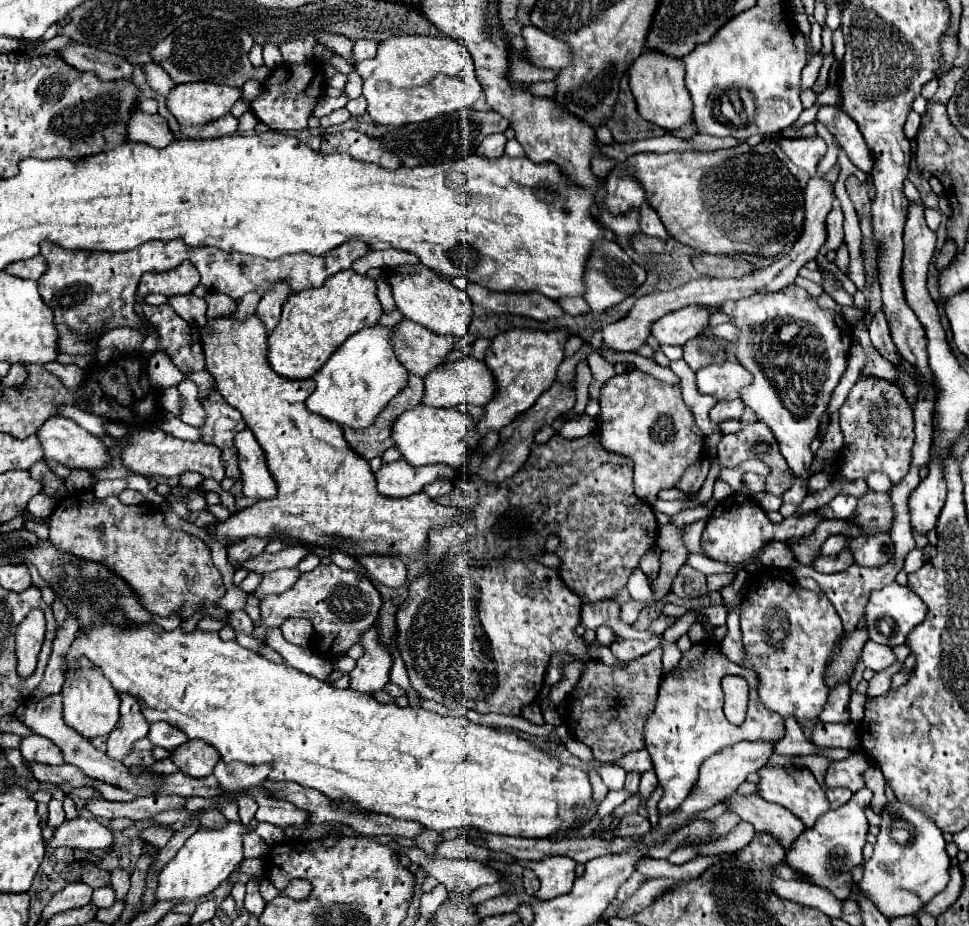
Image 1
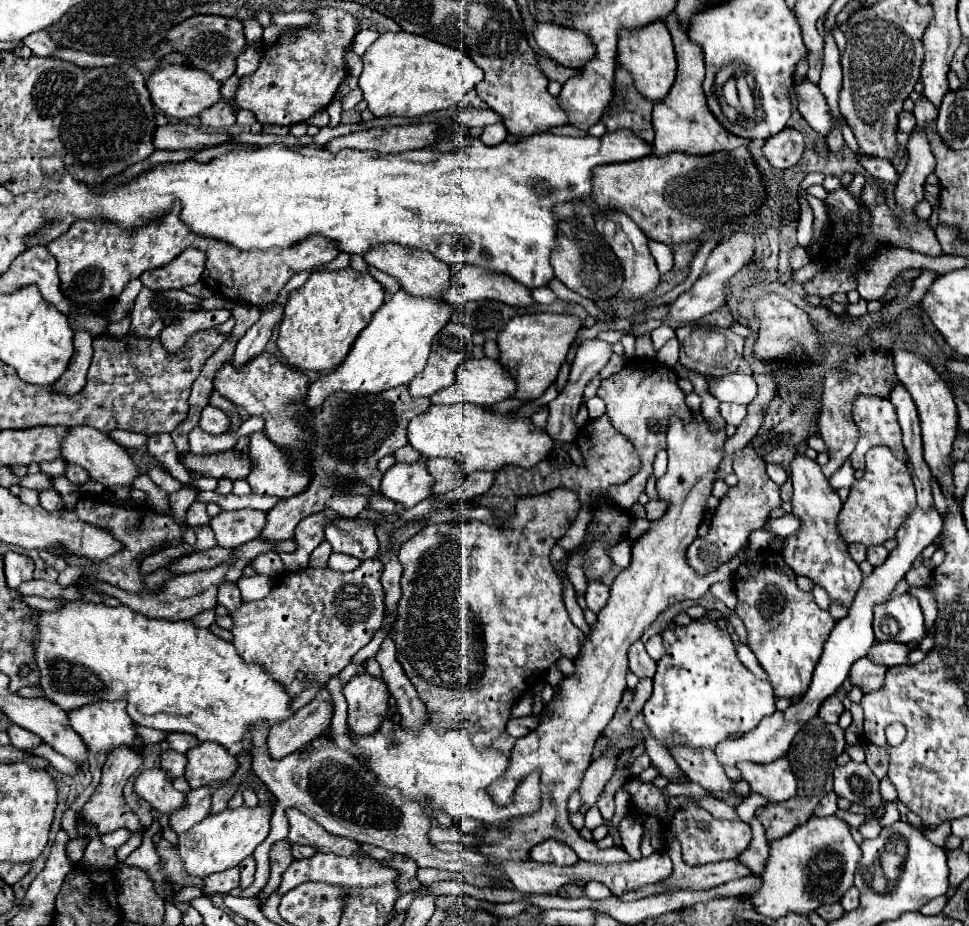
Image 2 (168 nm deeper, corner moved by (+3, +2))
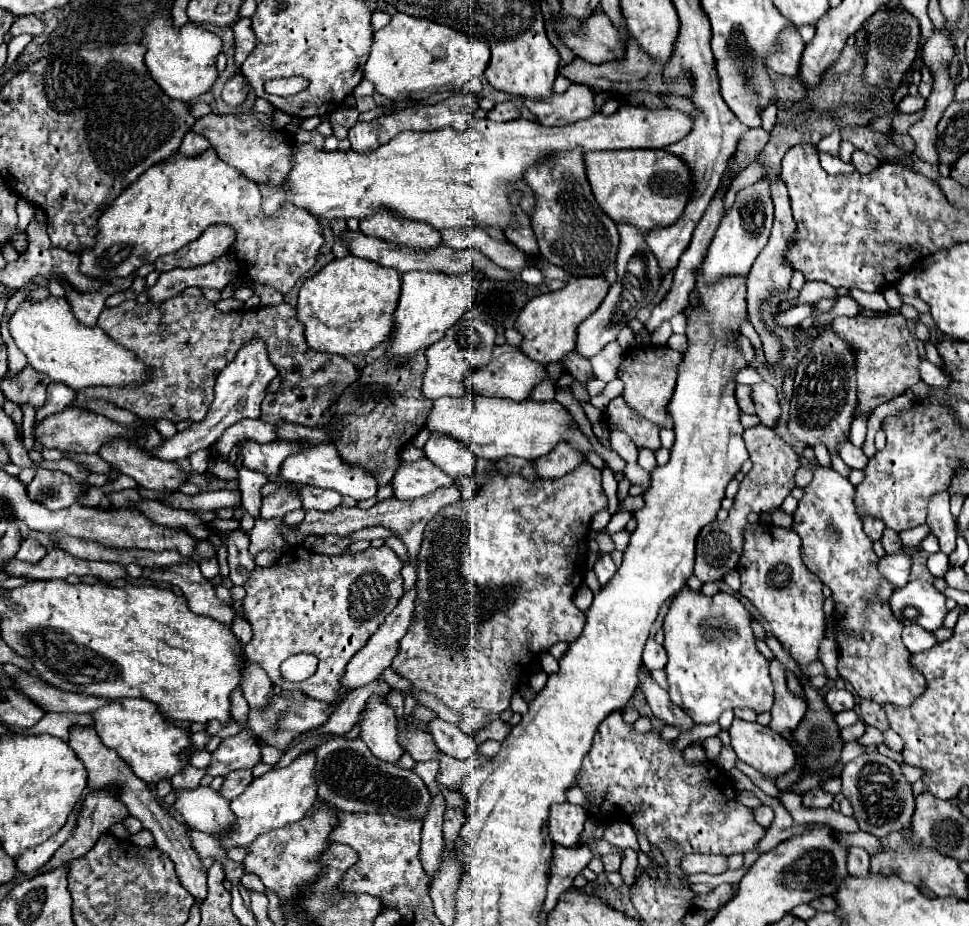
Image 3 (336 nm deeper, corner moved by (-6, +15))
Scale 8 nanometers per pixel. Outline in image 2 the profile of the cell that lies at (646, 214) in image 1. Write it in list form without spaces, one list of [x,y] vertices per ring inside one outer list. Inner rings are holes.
[[[650,239],[648,245],[650,245],[650,253],[652,253],[652,257],[654,257],[656,263],[658,263],[660,273],[668,273],[668,271],[674,267],[674,257],[672,257],[670,247],[666,247],[666,245],[662,245],[662,243],[654,241],[654,239]]]

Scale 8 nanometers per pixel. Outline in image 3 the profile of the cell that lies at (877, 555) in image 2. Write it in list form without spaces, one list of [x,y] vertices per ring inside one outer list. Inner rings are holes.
[[[889,528],[883,532],[881,542],[883,542],[883,548],[885,548],[885,552],[887,552],[887,554],[893,554],[893,552],[897,552],[897,550],[901,550],[901,548],[903,548],[899,534],[897,534],[897,532],[893,532],[893,530],[889,530]]]

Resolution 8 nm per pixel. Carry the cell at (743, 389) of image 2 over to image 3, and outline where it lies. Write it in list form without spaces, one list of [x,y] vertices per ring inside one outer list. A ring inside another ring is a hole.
[[[761,382],[761,384],[753,384],[751,396],[753,396],[761,424],[775,430],[777,420],[781,416],[781,402],[779,402],[779,396],[777,396],[777,390],[771,384]]]

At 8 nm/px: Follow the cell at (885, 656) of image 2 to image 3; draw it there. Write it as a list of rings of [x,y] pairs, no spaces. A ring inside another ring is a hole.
[[[913,624],[903,628],[903,642],[911,654],[917,654],[933,648],[937,644],[937,638],[933,632],[925,632],[925,628],[917,628],[917,624]]]

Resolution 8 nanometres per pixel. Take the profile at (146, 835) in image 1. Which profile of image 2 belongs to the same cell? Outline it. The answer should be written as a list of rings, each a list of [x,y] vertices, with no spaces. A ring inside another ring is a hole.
[[[116,829],[116,831],[112,831],[112,833],[104,833],[104,837],[98,837],[98,839],[100,839],[100,843],[102,843],[104,847],[118,849],[120,845],[124,845],[124,843],[128,841],[130,835],[132,835],[132,833],[128,833],[128,829]]]

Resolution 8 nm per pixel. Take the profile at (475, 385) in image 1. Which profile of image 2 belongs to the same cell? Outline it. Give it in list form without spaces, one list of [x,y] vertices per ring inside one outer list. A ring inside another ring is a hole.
[[[482,357],[482,359],[468,359],[468,361],[462,361],[458,365],[458,371],[456,371],[456,379],[452,385],[440,389],[438,393],[434,393],[430,397],[432,403],[436,405],[452,405],[452,403],[462,403],[462,401],[468,401],[468,403],[474,403],[474,405],[482,405],[482,407],[488,407],[488,405],[494,405],[498,401],[504,401],[508,397],[512,397],[516,391],[516,383],[514,379],[510,377],[510,373],[496,361],[496,359],[488,359],[488,357]]]

